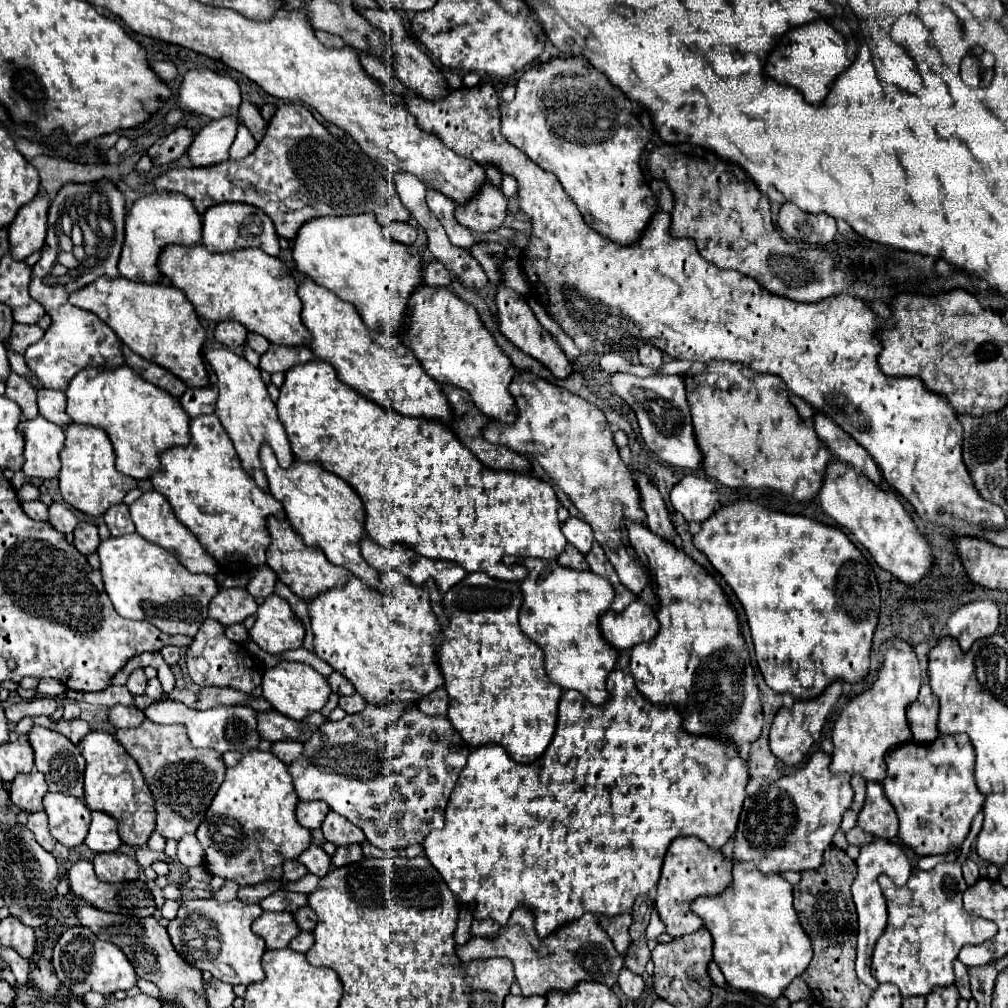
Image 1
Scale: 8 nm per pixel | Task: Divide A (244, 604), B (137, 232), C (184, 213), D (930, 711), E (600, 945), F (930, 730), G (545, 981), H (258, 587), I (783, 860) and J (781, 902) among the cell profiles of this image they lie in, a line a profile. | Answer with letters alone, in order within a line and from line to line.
A
B C
D F
E G
H
I
J

